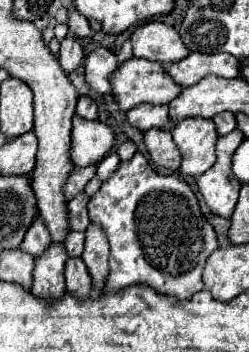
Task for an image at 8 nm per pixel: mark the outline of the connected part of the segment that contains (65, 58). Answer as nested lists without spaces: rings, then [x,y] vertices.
[[[67,35],[61,41],[59,63],[61,63],[65,73],[73,73],[73,71],[77,71],[81,67],[81,63],[83,63],[83,49],[81,49],[81,45],[79,45],[75,35]]]

